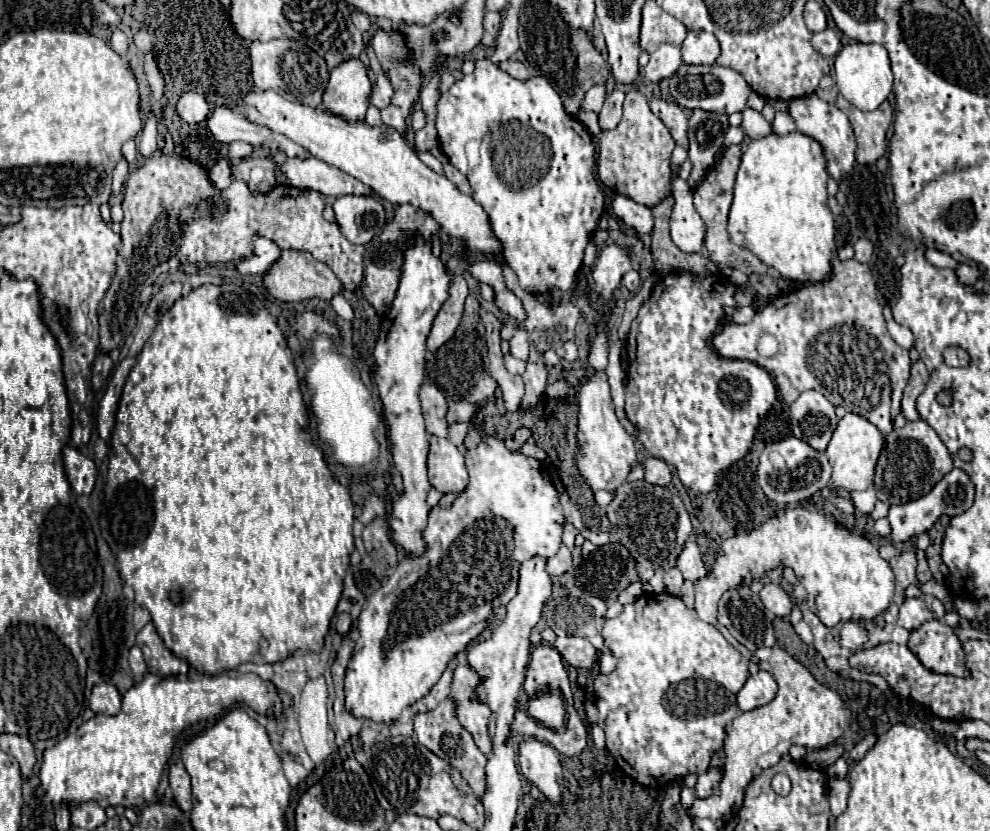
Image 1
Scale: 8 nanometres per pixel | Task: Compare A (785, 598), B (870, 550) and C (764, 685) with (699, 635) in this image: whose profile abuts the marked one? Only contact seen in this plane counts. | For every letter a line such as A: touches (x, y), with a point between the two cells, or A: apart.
A: apart
B: touches (702, 619)
C: touches (738, 692)

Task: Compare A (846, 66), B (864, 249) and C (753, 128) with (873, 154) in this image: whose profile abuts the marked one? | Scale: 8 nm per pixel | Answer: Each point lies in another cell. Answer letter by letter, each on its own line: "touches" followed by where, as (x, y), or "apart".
A: touches (870, 110)
B: apart
C: apart

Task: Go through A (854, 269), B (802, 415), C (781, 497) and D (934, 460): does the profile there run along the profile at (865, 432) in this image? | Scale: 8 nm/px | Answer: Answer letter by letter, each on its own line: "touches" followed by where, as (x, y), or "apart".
A: touches (868, 421)
B: touches (832, 435)
C: touches (830, 467)
D: touches (875, 473)

